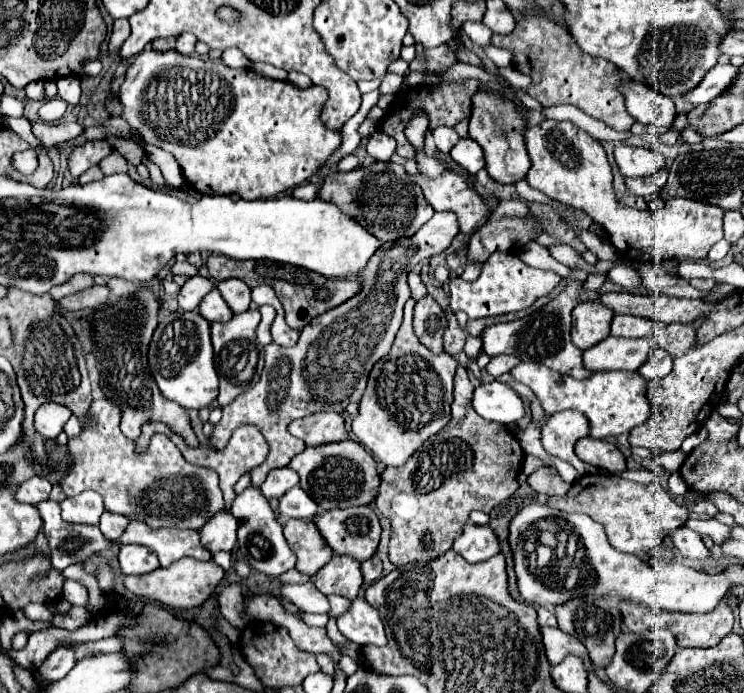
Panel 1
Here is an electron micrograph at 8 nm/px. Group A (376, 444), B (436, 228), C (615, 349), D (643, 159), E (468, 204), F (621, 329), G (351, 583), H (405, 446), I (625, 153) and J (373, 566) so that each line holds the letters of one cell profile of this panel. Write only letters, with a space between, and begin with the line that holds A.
A H
B
C
D I
E
F
G
J

